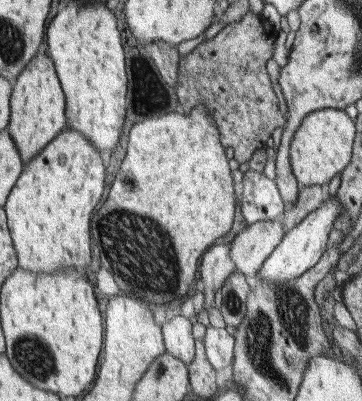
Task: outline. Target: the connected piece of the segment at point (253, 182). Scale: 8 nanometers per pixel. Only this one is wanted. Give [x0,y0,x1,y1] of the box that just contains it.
[241,169,285,226]

